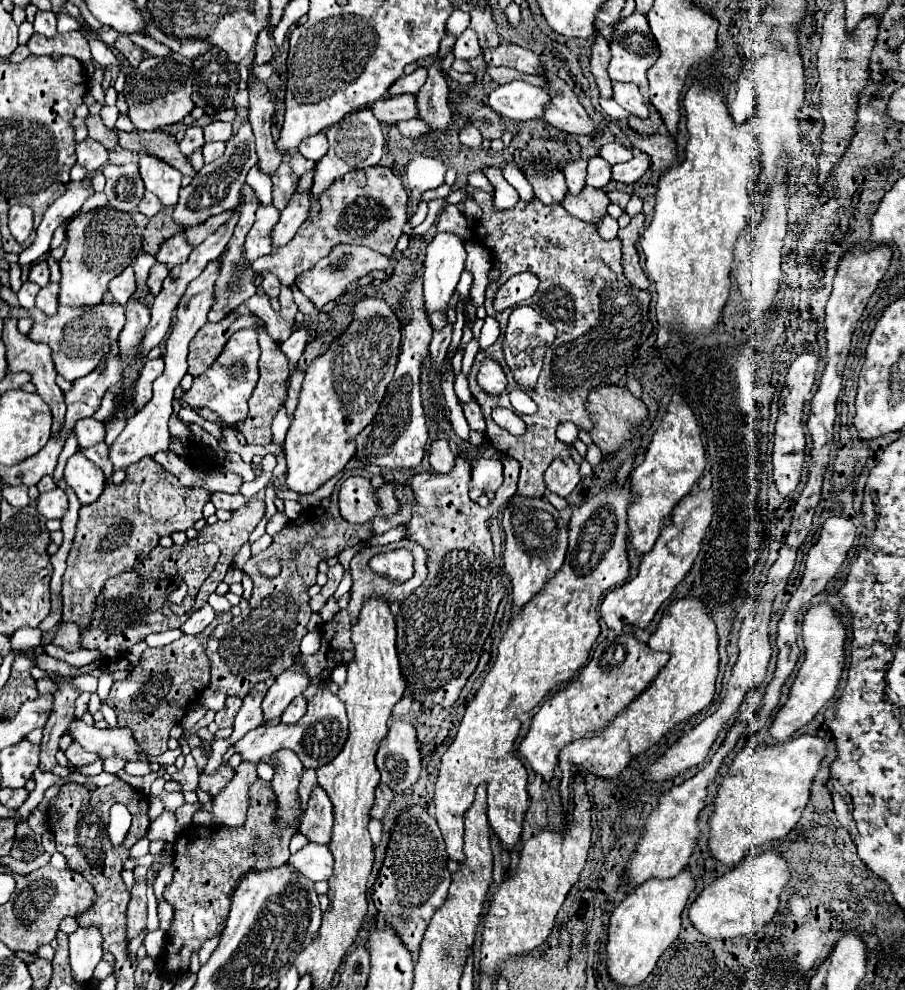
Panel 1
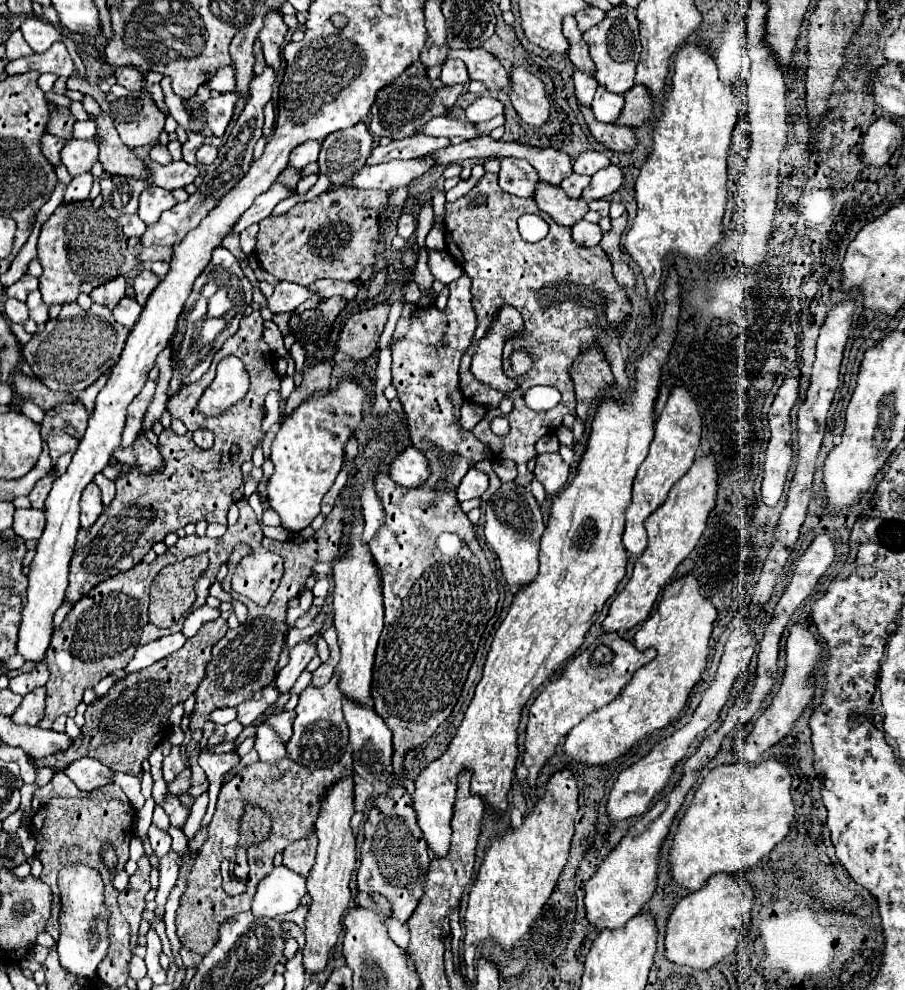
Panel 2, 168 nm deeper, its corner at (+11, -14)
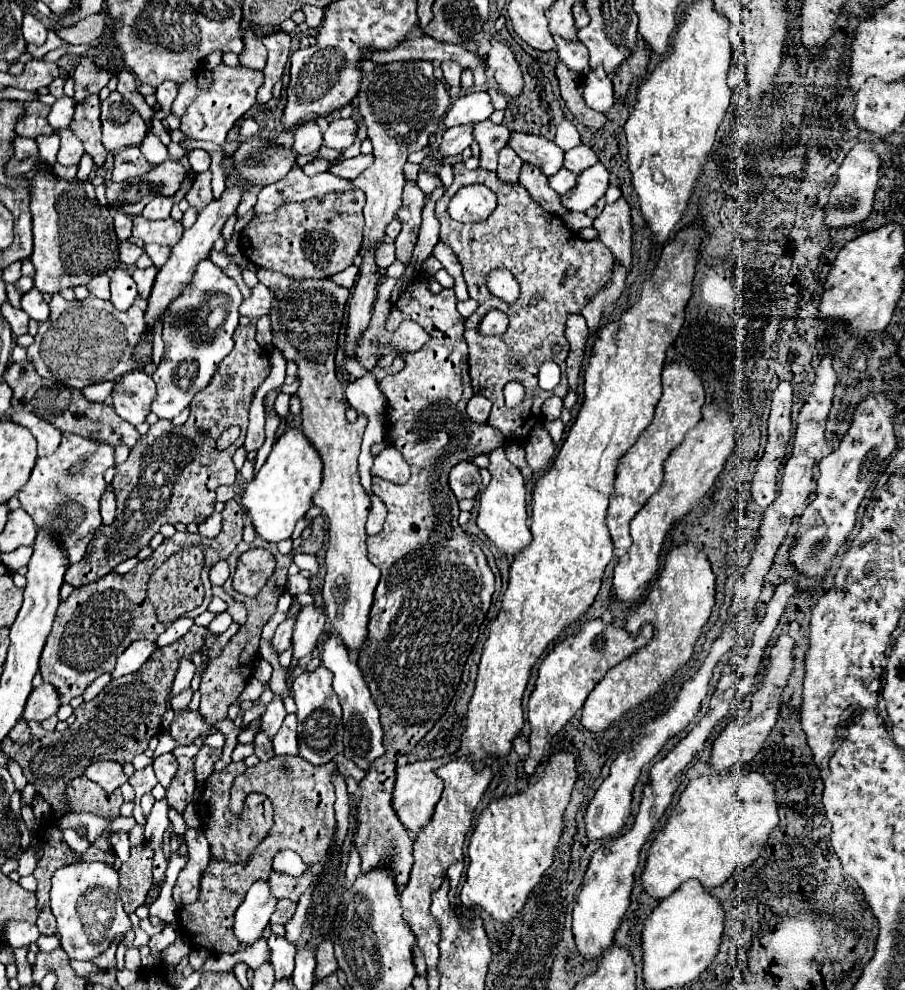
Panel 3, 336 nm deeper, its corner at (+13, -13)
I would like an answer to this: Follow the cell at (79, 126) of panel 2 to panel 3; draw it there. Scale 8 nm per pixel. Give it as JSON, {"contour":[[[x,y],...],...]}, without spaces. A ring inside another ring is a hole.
{"contour":[[[49,135],[49,137],[35,137],[41,153],[41,161],[45,161],[49,167],[55,165],[57,161],[57,151],[59,151],[59,135]]]}

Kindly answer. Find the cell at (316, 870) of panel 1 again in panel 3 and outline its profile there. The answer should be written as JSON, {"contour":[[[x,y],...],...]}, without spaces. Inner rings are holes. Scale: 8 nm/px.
{"contour":[[[259,879],[257,883],[253,883],[253,887],[245,895],[245,901],[235,913],[235,935],[243,945],[251,945],[263,935],[263,929],[267,927],[275,907],[277,897],[271,893],[269,881]]]}

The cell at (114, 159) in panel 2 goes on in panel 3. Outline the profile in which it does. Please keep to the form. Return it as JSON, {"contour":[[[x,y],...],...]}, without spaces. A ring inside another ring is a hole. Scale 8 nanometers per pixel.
{"contour":[[[89,95],[85,101],[75,105],[75,117],[71,121],[71,131],[83,141],[83,147],[93,157],[95,167],[103,167],[109,155],[109,151],[101,143],[99,105],[99,95]]]}

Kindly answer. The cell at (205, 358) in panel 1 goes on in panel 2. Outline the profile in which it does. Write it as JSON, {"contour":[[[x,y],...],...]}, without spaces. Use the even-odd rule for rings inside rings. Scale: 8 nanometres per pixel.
{"contour":[[[253,310],[249,316],[241,320],[239,332],[231,336],[223,344],[223,348],[215,354],[215,360],[207,370],[207,374],[201,380],[197,380],[193,386],[191,384],[185,386],[179,392],[179,396],[175,396],[169,402],[169,410],[173,412],[173,418],[181,418],[189,432],[185,436],[177,436],[171,428],[165,428],[159,434],[159,440],[169,440],[169,450],[163,450],[161,446],[165,468],[153,474],[143,474],[141,470],[131,468],[129,472],[121,474],[115,482],[117,484],[115,500],[109,506],[105,506],[103,514],[93,524],[93,528],[79,530],[75,554],[71,560],[71,570],[69,570],[69,588],[65,594],[65,602],[75,604],[81,596],[85,596],[93,586],[97,586],[105,578],[133,568],[143,560],[143,556],[151,550],[155,542],[161,542],[163,536],[175,532],[177,528],[185,528],[185,524],[189,522],[199,522],[199,520],[217,522],[217,524],[227,522],[227,510],[229,504],[233,502],[231,494],[243,482],[241,464],[251,460],[251,452],[255,444],[261,440],[261,422],[263,422],[261,406],[265,394],[271,390],[279,390],[279,384],[281,384],[281,376],[273,368],[273,352],[263,340],[263,318],[257,310]],[[231,354],[241,358],[245,364],[245,370],[251,378],[249,392],[245,394],[243,400],[239,400],[239,404],[229,408],[229,412],[217,418],[201,416],[201,412],[197,412],[197,400],[201,392],[205,392],[205,388],[211,384],[219,360]],[[197,428],[209,428],[215,434],[213,448],[203,450],[195,446],[195,442],[191,440],[191,432]],[[233,444],[239,444],[239,456],[235,460],[231,456]]]}

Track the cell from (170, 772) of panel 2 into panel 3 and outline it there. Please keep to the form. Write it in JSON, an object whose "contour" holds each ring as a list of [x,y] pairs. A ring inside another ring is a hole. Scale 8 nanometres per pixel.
{"contour":[[[183,711],[175,715],[171,723],[171,737],[177,745],[191,745],[203,731],[209,731],[207,723],[203,723],[201,715],[195,711]]]}

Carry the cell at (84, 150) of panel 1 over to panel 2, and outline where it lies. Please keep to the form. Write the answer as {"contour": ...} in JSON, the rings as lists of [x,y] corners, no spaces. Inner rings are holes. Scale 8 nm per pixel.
{"contour":[[[67,140],[65,148],[61,150],[61,162],[71,176],[79,176],[91,170],[91,166],[97,162],[97,152],[99,148],[93,140]]]}

